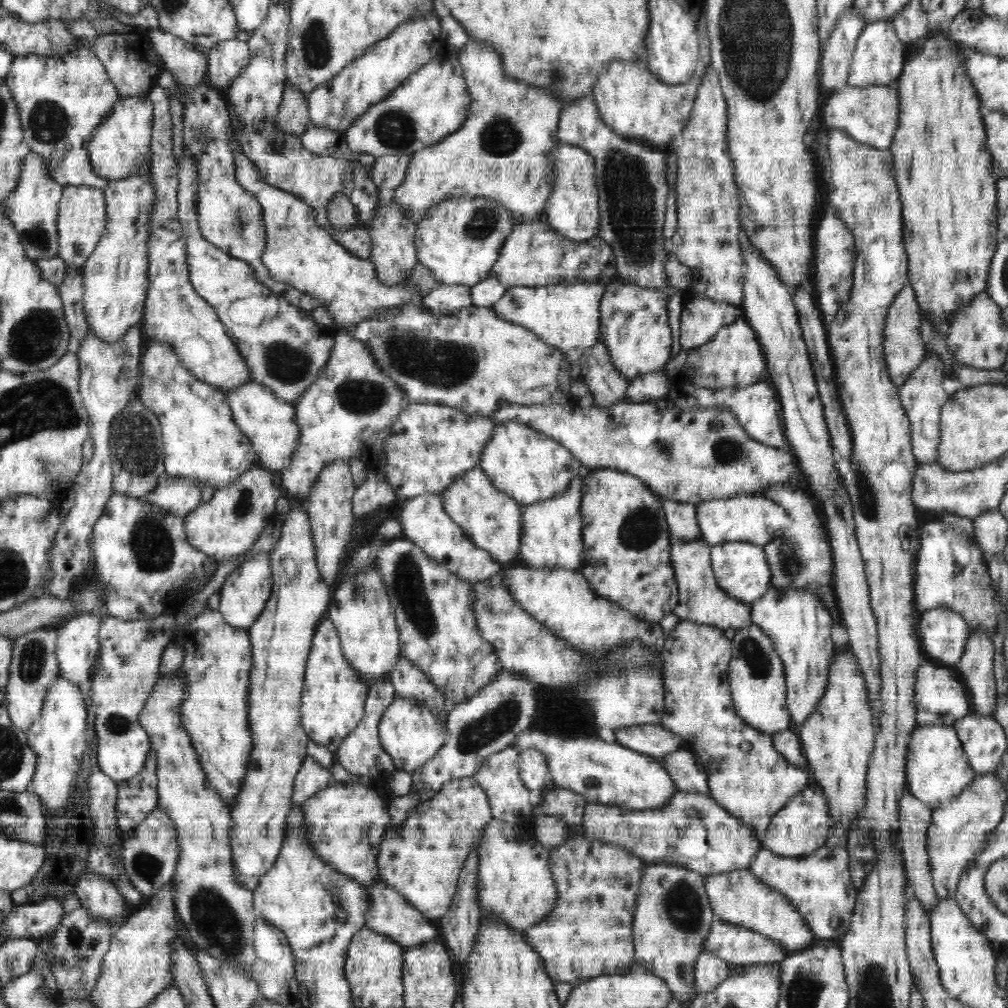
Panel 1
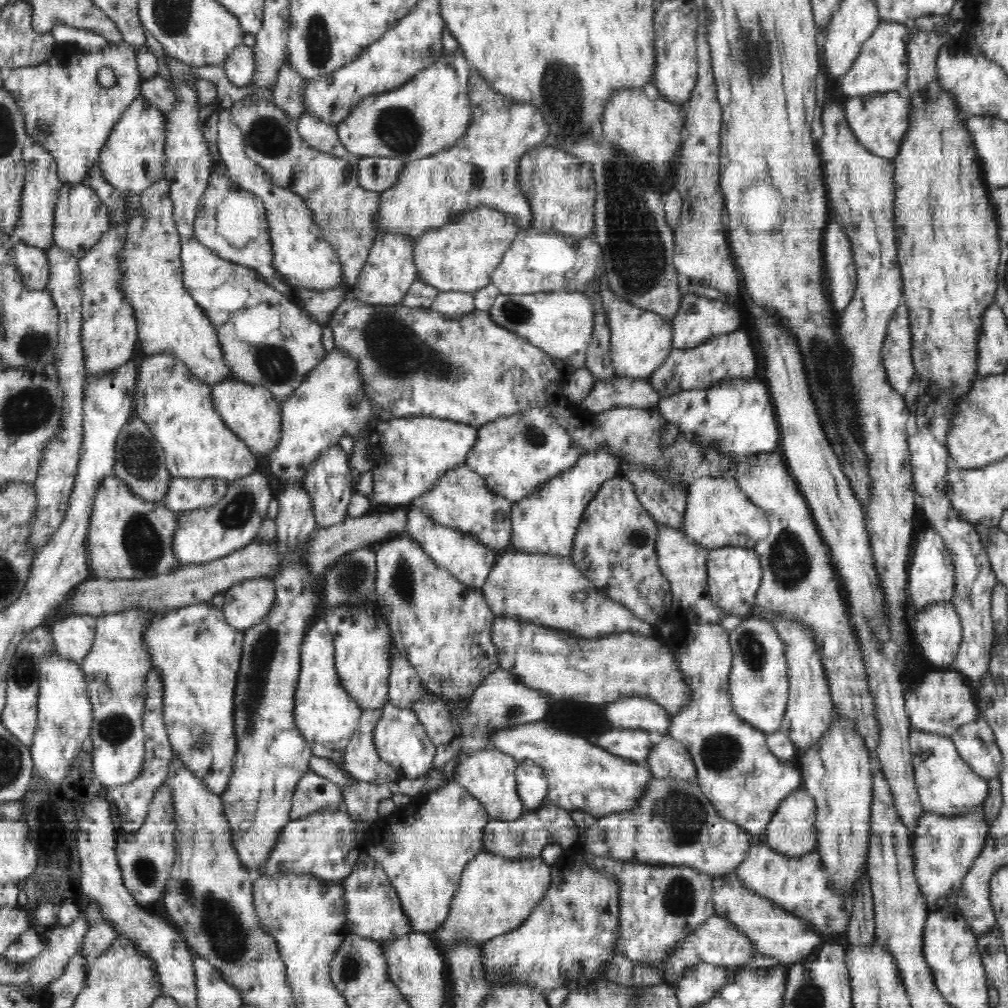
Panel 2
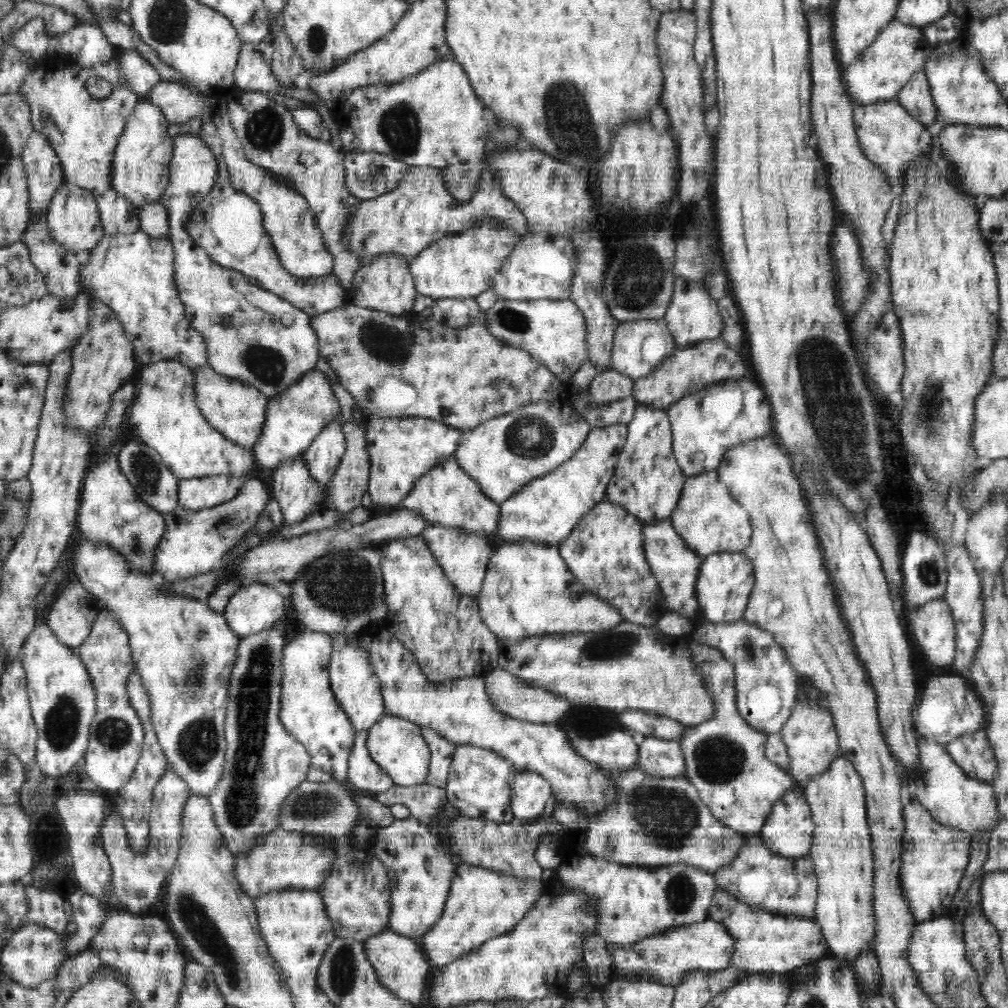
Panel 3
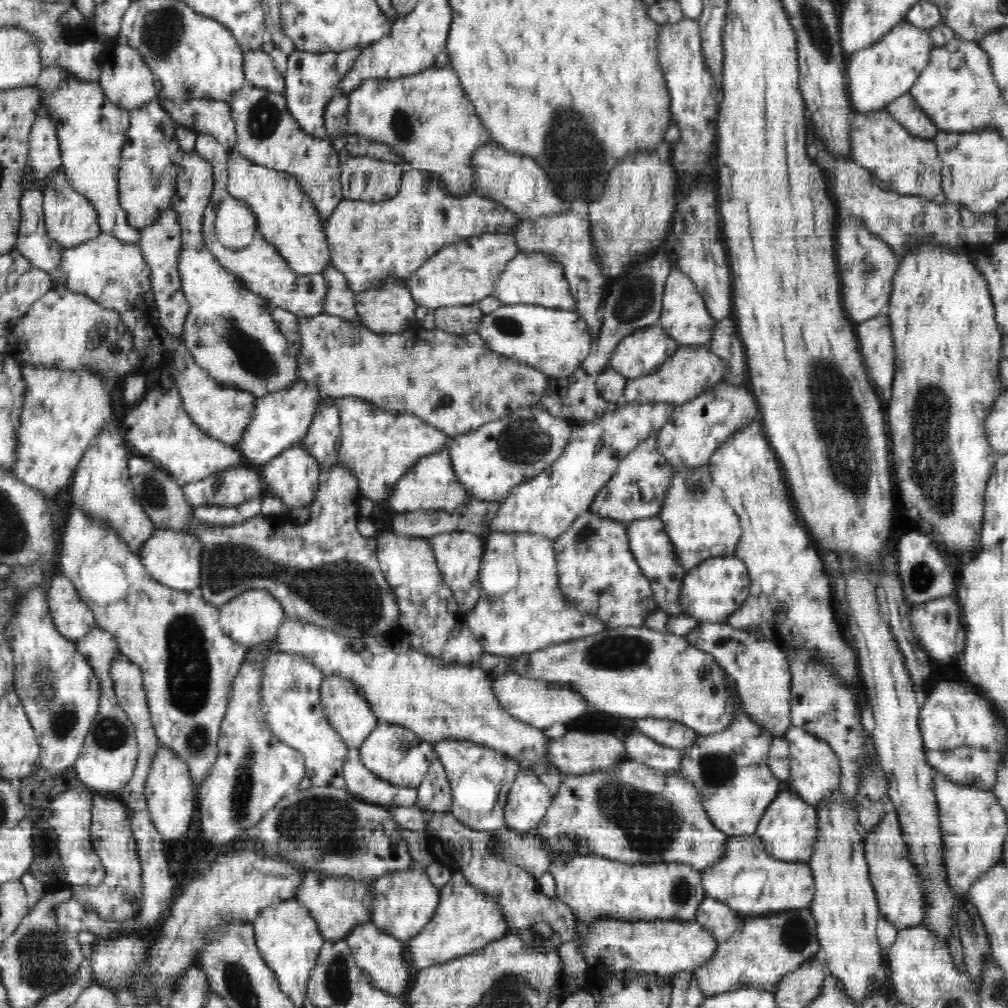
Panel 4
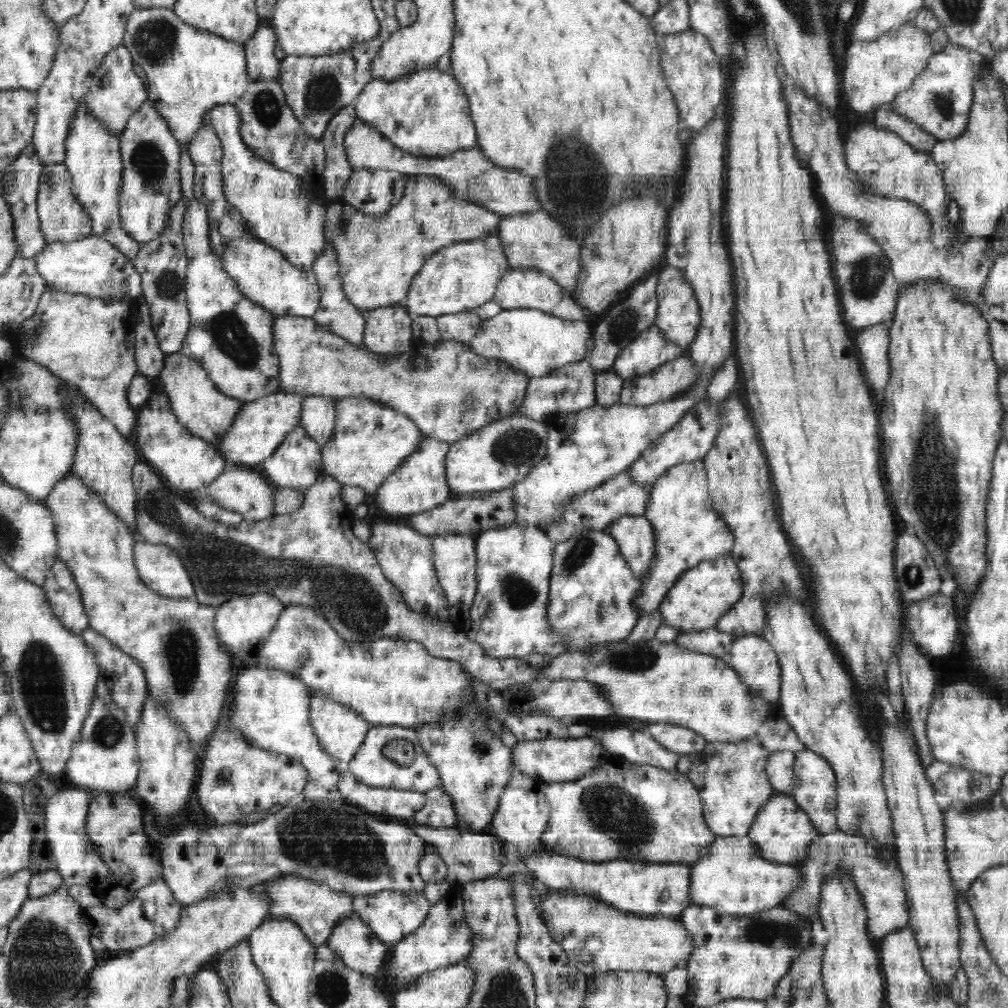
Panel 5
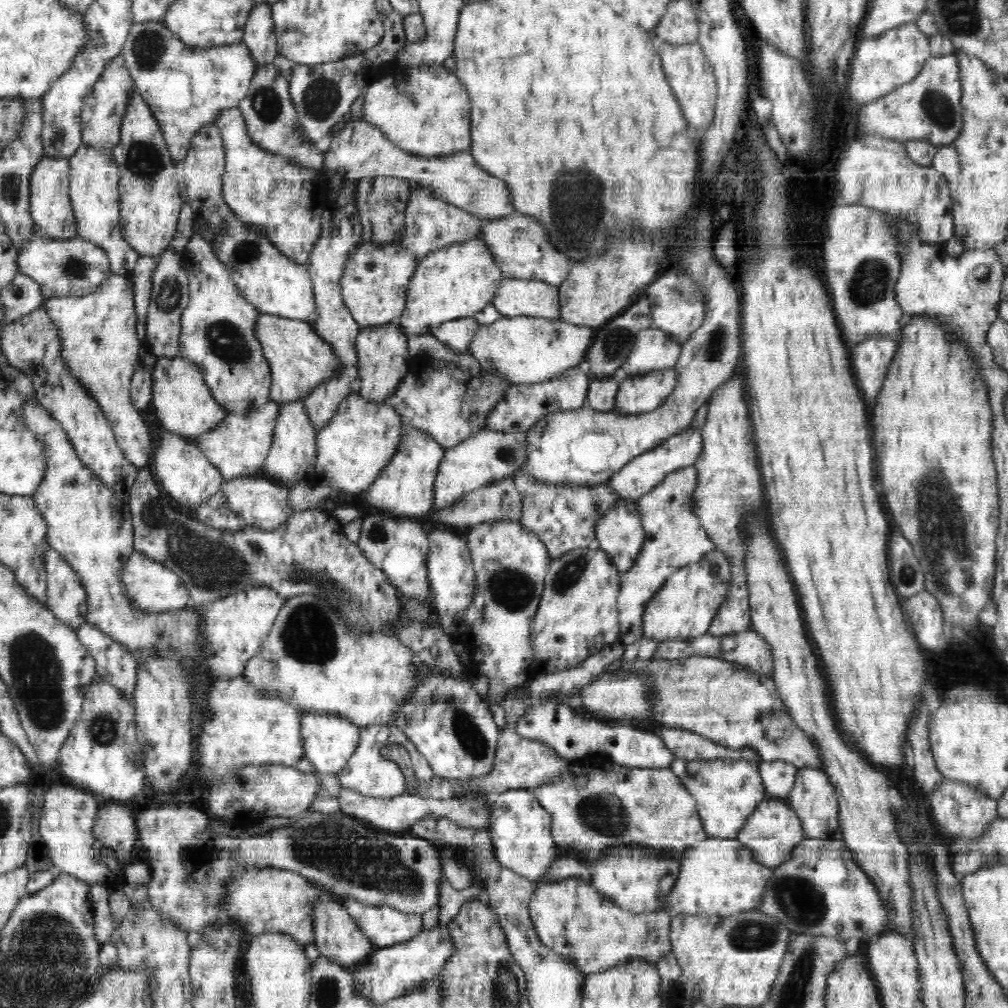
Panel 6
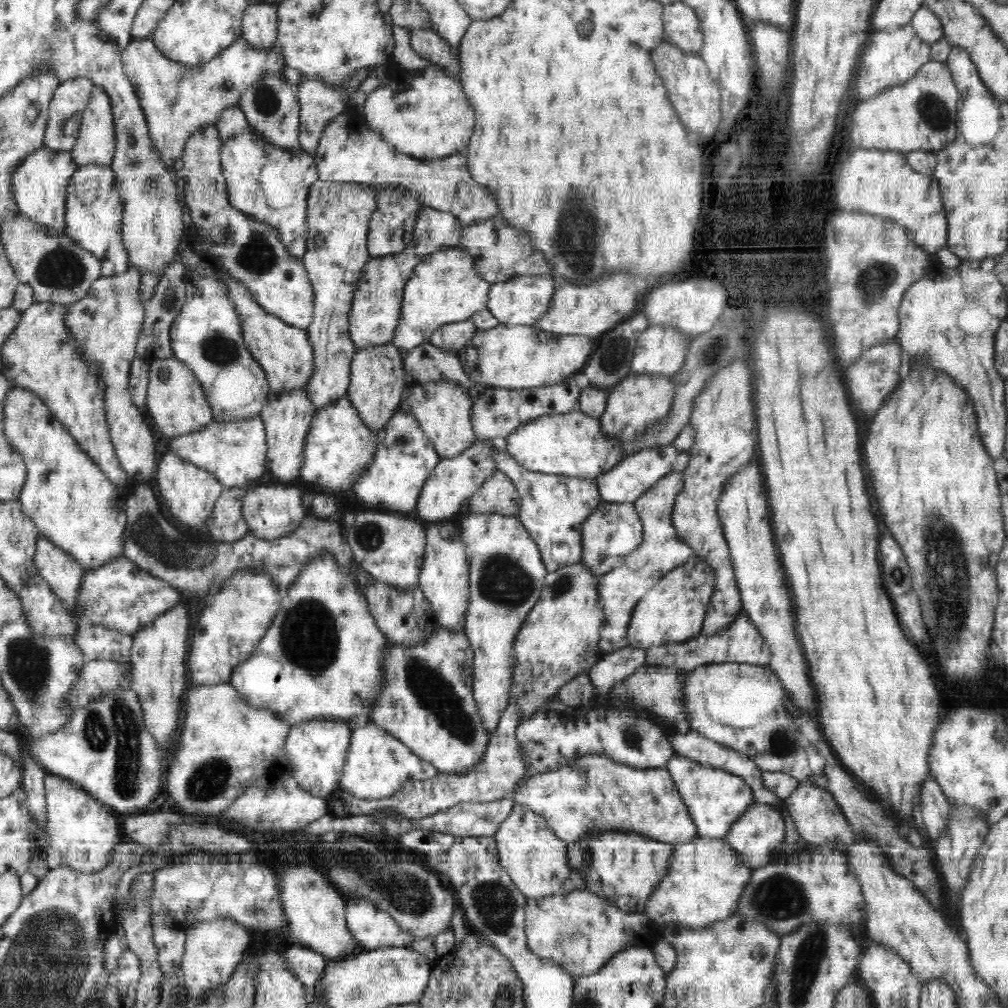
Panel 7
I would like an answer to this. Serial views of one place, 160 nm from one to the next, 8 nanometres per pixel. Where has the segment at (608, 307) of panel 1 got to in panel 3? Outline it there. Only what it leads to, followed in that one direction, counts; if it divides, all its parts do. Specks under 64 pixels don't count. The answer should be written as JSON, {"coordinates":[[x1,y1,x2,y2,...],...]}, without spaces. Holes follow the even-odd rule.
{"coordinates":[[664,319,619,322,614,337,611,368,634,380,656,369,654,364,648,364,642,358,642,344,648,336,662,336,668,344,668,352,677,347]]}

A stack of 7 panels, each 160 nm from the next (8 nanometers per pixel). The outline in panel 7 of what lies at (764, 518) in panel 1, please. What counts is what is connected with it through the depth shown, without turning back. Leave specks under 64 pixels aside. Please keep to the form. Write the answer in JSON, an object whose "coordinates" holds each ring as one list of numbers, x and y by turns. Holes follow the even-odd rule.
{"coordinates":[[673,472,663,476,653,487,641,494,634,502,635,511,643,524,643,541,631,552,621,567,612,569,597,578,598,604,603,610,604,624,599,630,598,648,605,654,627,647,627,628,632,611,646,592,673,568,682,566,692,554,690,548,679,539,671,521,674,497,683,487,683,473]]}

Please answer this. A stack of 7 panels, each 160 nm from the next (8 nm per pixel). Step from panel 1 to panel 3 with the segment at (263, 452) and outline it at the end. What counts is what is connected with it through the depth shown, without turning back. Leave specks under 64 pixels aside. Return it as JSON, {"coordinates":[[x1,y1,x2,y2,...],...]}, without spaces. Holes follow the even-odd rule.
{"coordinates":[[210,367,193,368,193,377,195,403,200,408,200,414,238,446,252,448,262,432,269,397,257,388,218,374]]}

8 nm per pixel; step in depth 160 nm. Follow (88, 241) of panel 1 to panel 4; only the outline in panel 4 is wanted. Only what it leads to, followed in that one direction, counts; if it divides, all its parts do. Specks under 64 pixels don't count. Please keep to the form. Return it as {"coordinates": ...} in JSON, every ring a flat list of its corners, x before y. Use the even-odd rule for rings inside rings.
{"coordinates":[[62,166,48,178,43,196,45,227,51,240,58,242,63,248,74,248,99,236,101,230,96,210,90,200,73,190]]}

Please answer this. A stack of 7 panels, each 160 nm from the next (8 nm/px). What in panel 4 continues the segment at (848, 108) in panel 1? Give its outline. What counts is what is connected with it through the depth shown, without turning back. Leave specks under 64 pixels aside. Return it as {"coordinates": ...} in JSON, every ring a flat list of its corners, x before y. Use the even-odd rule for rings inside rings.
{"coordinates":[[885,109,855,112,850,123,849,139,851,158,867,168,880,181,883,190,900,195,918,195,923,199,932,199,938,205,948,202,941,186,942,161,936,145,932,140,912,136]]}

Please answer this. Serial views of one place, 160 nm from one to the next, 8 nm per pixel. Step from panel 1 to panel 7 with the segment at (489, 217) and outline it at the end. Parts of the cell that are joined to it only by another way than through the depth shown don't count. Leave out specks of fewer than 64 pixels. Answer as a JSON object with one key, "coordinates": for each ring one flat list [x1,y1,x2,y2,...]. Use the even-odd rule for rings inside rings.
{"coordinates":[[457,246,450,247,424,257,405,282,403,290,402,316,400,316,393,338,393,344,396,345,401,356,404,357,408,350,428,341,438,327,471,319,476,312,486,309,490,287,491,283,486,282,476,270,475,259,470,257,464,249]]}

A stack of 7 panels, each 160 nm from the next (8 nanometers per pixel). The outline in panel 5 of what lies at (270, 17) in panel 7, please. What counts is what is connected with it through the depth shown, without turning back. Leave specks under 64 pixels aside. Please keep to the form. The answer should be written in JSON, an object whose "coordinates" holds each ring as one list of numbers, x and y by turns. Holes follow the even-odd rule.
{"coordinates":[[264,19,259,22,256,32,243,44,250,80,279,78,280,60,274,55,276,40,274,27]]}

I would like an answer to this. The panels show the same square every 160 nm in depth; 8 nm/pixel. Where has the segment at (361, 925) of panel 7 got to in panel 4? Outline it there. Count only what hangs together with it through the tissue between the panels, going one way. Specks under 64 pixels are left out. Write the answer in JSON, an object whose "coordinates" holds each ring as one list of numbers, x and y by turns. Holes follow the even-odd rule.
{"coordinates":[[412,860,412,866,402,872,387,873,373,882,373,899,370,901,371,922,386,935,407,942,430,922,439,903,439,890,428,880,426,867]]}

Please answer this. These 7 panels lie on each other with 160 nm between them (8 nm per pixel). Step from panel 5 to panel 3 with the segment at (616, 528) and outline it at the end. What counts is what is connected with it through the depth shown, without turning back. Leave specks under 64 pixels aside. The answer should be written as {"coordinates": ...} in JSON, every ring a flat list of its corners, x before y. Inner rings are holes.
{"coordinates":[[667,519,656,523,646,523,642,529,642,538,645,559,658,581,668,610,676,612,686,619,699,616,695,584,703,557,698,556,687,547,684,539,674,530,672,523]]}

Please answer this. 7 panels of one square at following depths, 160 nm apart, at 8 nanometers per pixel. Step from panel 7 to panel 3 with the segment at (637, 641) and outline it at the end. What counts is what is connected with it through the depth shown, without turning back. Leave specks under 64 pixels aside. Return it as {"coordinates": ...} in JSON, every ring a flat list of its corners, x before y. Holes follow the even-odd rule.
{"coordinates":[[719,552,703,557,695,584,699,616,710,623,731,623,743,618,755,585,755,566,743,552]]}

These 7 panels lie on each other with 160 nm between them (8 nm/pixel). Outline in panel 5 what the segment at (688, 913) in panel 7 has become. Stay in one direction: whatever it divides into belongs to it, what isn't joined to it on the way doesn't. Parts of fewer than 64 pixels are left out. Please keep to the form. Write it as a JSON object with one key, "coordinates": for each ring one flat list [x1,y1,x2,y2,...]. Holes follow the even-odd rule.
{"coordinates":[[716,836,705,855,691,864,689,902,692,905,710,906,722,913,739,916,756,916,757,912,780,906,781,902,801,883,801,872,796,864,780,864,764,860,756,851,754,842,747,836]]}

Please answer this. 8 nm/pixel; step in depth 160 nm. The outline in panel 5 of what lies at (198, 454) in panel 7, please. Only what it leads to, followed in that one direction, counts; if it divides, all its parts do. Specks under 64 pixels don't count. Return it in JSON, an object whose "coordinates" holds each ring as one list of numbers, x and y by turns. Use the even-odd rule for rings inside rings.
{"coordinates":[[278,391,250,403,244,403,234,422,218,442,220,455,229,467,252,467,270,458,286,435,300,425,304,396]]}

